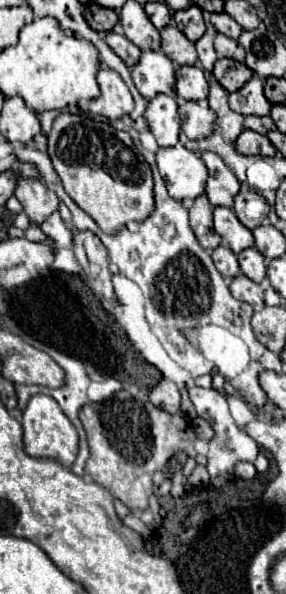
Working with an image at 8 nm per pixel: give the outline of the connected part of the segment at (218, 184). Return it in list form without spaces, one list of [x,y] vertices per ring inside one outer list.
[[[204,152],[202,160],[208,166],[210,178],[206,182],[206,194],[212,206],[226,206],[232,208],[234,196],[240,190],[238,178],[232,174],[232,170],[222,162],[222,158],[214,152]]]

